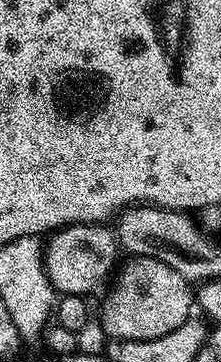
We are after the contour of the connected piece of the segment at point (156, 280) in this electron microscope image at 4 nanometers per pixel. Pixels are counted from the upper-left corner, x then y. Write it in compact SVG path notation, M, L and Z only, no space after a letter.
M131 257L127 260L129 261L125 265L123 263L118 268L114 276L114 279L116 279L113 287L101 307L99 317L101 327L107 335L106 338L119 341L126 341L127 339L157 339L162 335L167 335L170 331L175 331L185 321L190 320L195 299L192 286L185 277L154 257Z

